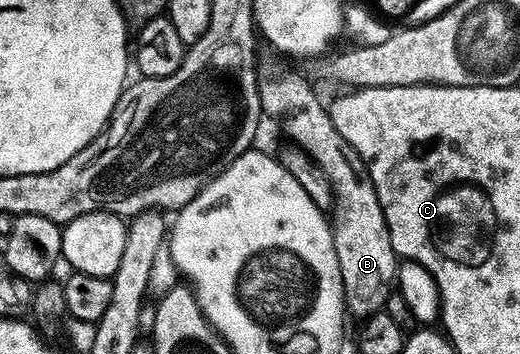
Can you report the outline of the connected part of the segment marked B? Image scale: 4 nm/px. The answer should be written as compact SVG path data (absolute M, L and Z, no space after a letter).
M286 75L283 79L263 78L258 84L260 105L267 116L275 115L282 119L287 135L295 139L297 148L309 155L311 162L324 171L331 183L334 193L334 248L340 264L346 307L351 316L363 319L385 306L397 280L398 258L392 249L384 209L380 209L380 197L376 197L366 163L360 153L356 153L356 149L352 149L352 145L340 137L336 125L332 125L327 104L318 100L313 87L315 84L306 79L298 75Z

